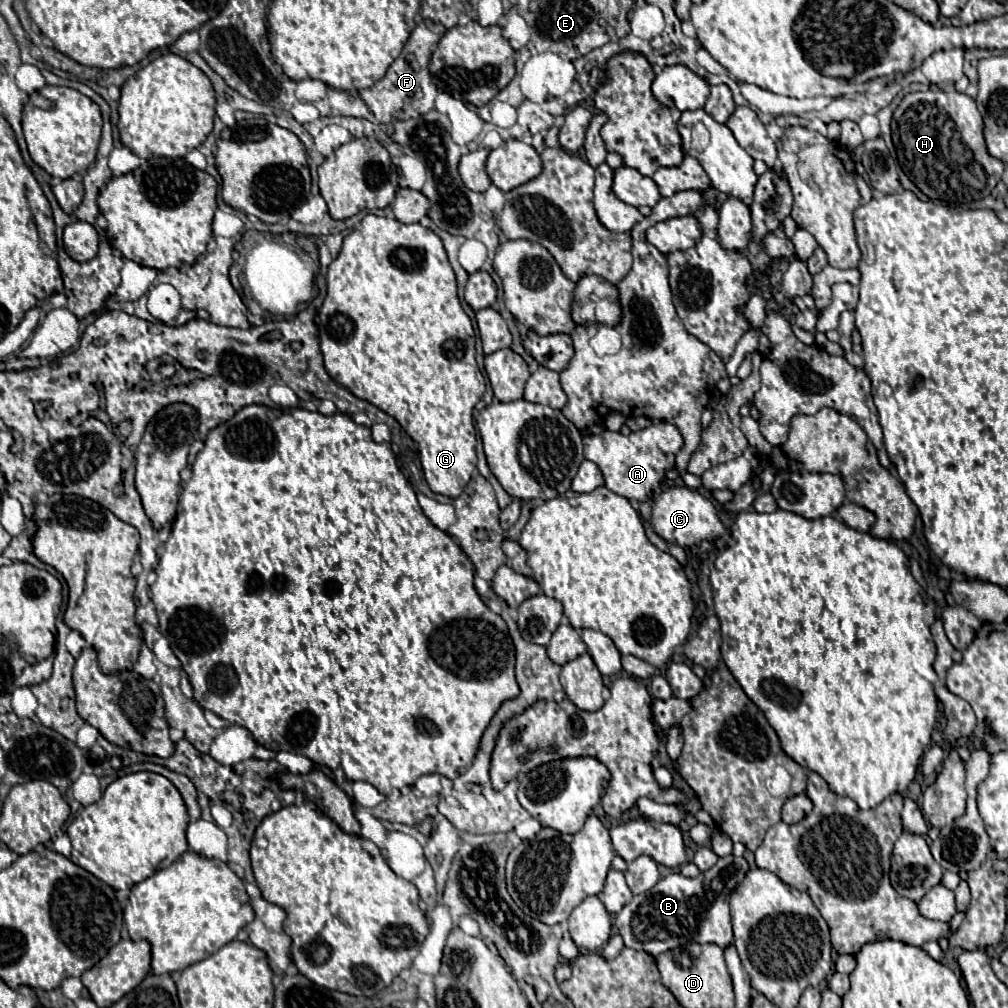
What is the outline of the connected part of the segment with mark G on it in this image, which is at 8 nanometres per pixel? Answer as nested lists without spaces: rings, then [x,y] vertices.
[[[366,215],[360,223],[358,229],[354,229],[350,235],[344,237],[344,245],[340,255],[330,263],[328,267],[328,275],[326,275],[326,283],[328,283],[328,293],[324,299],[324,305],[318,313],[318,333],[320,333],[320,349],[324,355],[324,367],[330,373],[330,377],[344,385],[350,393],[354,393],[358,399],[364,399],[368,403],[372,403],[374,407],[378,407],[380,411],[392,415],[402,429],[416,441],[418,445],[418,453],[420,453],[420,463],[424,469],[424,477],[430,485],[430,489],[438,495],[456,499],[460,497],[460,493],[464,491],[464,485],[468,485],[472,471],[476,469],[476,429],[472,423],[472,411],[474,405],[480,401],[480,397],[484,395],[486,389],[486,381],[482,377],[482,373],[478,371],[476,359],[474,359],[474,343],[476,343],[476,335],[470,323],[470,317],[462,311],[458,295],[456,295],[456,277],[454,271],[448,263],[444,245],[440,241],[438,235],[434,235],[430,229],[422,227],[420,223],[412,223],[412,225],[404,225],[396,219],[388,219],[388,217],[378,217],[378,215]]]

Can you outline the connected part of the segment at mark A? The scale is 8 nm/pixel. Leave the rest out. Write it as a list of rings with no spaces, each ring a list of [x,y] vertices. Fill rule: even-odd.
[[[654,423],[646,429],[634,431],[630,435],[622,433],[612,433],[612,431],[602,431],[600,435],[588,435],[584,437],[584,457],[594,461],[602,475],[604,475],[604,485],[612,491],[618,493],[626,499],[636,499],[636,501],[646,501],[652,491],[660,485],[664,479],[664,473],[674,467],[674,455],[682,447],[682,435],[680,431],[670,425],[670,423]]]

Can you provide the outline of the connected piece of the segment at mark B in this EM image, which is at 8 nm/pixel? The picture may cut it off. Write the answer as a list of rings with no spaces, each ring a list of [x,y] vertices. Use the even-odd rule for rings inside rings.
[[[726,855],[720,857],[714,867],[700,873],[698,877],[684,877],[680,873],[674,873],[660,879],[648,893],[636,895],[620,911],[620,917],[616,915],[616,929],[620,919],[620,935],[624,939],[624,945],[630,949],[644,949],[654,957],[674,947],[688,945],[692,941],[700,945],[714,943],[726,949],[734,943],[728,913],[728,897],[746,871],[748,863],[744,857]]]

